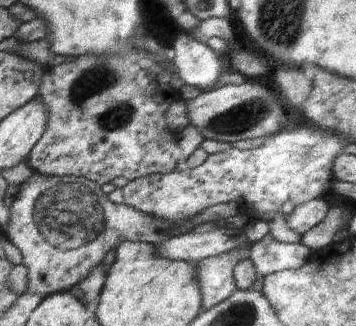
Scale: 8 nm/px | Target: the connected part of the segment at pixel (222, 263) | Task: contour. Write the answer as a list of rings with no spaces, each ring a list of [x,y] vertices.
[[[246,246],[215,257],[203,258],[196,263],[203,309],[221,303],[238,289],[234,278],[234,267],[239,260],[247,258],[249,252],[250,247]]]

